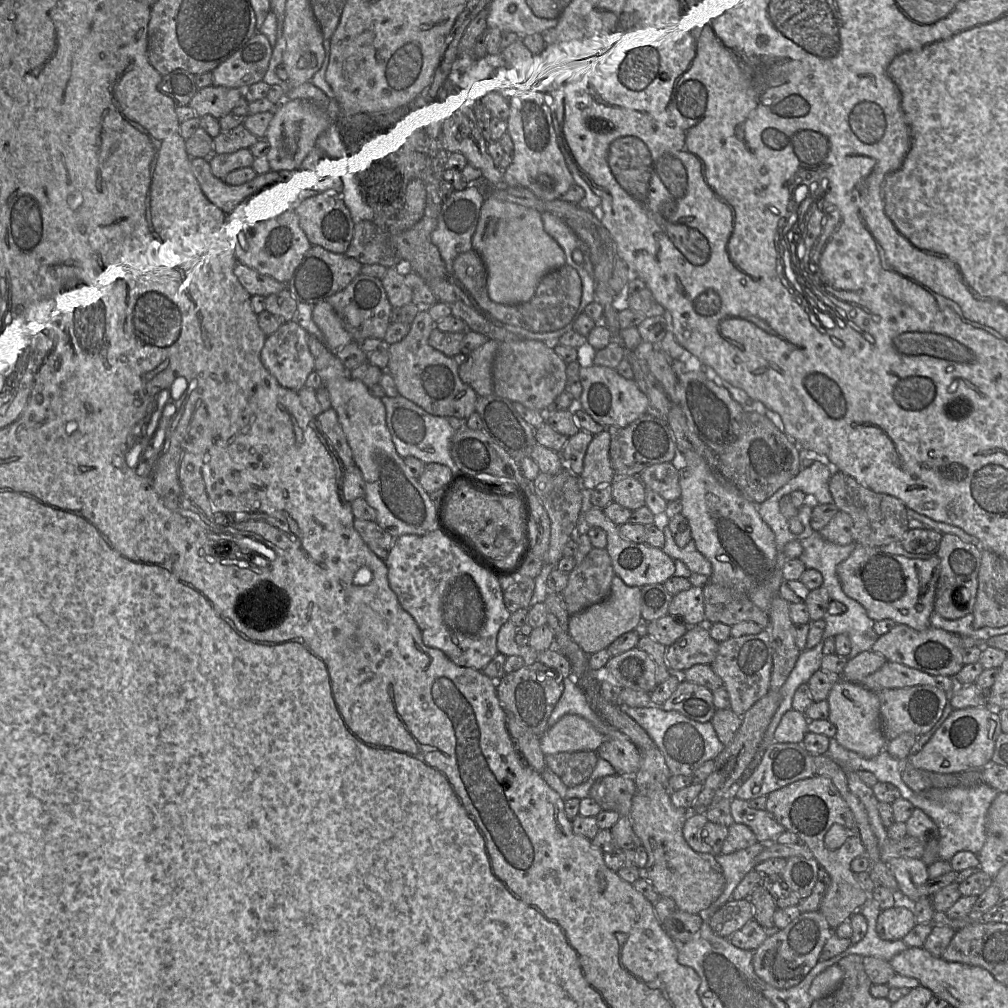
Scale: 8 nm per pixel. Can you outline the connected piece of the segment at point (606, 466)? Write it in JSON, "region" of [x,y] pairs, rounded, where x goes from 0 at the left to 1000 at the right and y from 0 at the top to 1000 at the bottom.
{"region":[[[602,427],[588,433],[578,458],[578,467],[574,472],[578,484],[588,486],[595,481],[606,481],[611,470],[605,458],[606,433]]]}

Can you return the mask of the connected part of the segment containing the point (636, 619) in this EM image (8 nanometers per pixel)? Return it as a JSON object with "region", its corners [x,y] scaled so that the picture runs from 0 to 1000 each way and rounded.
{"region":[[[610,571],[605,589],[599,596],[564,612],[563,628],[568,636],[582,650],[585,650],[600,645],[613,632],[635,624],[638,619],[635,583],[623,581],[613,571]]]}

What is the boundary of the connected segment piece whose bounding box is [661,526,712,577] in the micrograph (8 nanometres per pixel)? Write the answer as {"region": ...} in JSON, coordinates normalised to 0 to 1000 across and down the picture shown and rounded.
{"region":[[[662,522],[658,523],[660,539],[657,547],[668,556],[675,556],[687,567],[703,571],[706,569],[705,559],[690,545],[688,537],[680,543],[673,543]]]}

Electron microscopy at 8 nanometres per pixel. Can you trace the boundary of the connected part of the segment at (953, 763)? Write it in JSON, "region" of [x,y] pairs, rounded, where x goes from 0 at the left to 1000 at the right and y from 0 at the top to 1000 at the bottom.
{"region":[[[966,701],[944,704],[928,724],[925,731],[900,756],[912,764],[924,767],[943,768],[974,763],[983,756],[987,735],[994,728],[990,706],[994,702]]]}

